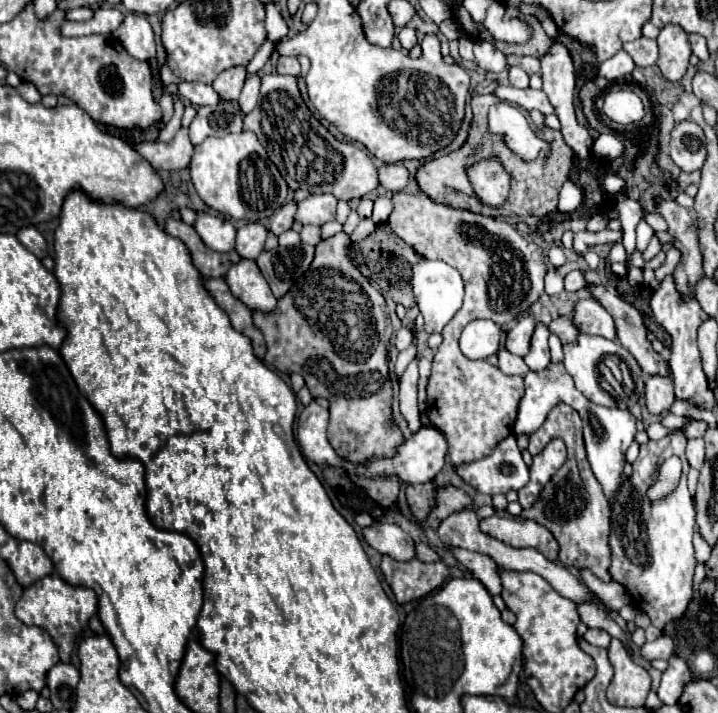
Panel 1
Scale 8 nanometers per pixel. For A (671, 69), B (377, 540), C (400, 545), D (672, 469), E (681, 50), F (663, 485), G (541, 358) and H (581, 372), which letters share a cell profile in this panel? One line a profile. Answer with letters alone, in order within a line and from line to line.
A E
B C
D F
G
H

